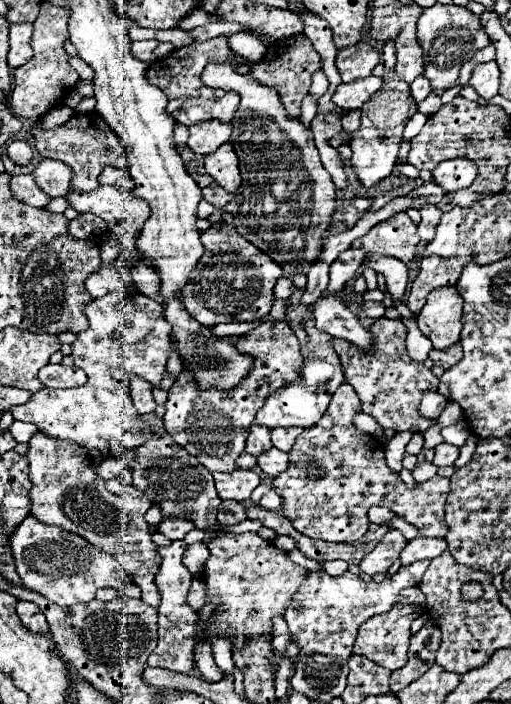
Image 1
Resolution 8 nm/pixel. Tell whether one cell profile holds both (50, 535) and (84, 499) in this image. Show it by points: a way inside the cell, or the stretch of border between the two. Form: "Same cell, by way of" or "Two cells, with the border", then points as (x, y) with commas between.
Two cells, with the border (31, 514), (34, 515), (35, 519), (41, 520), (41, 523), (62, 527), (65, 531), (77, 534), (96, 548), (109, 553)

